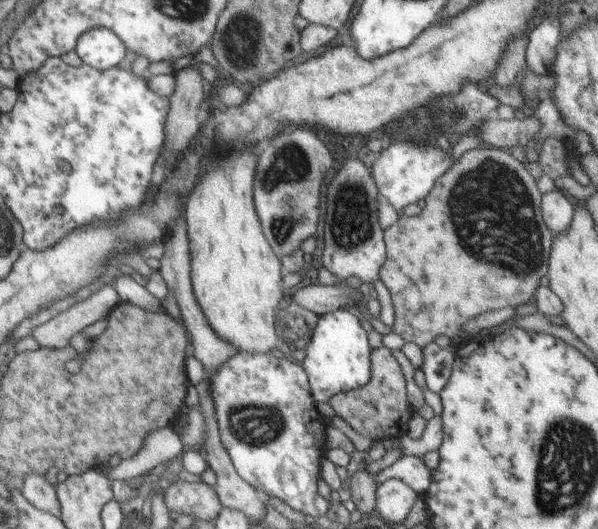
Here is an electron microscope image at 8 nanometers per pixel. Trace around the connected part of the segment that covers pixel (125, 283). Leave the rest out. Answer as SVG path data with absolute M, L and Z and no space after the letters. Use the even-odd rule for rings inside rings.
M131 271L114 278L113 286L122 302L130 302L149 313L161 313L161 299L157 299L145 289L145 283Z

